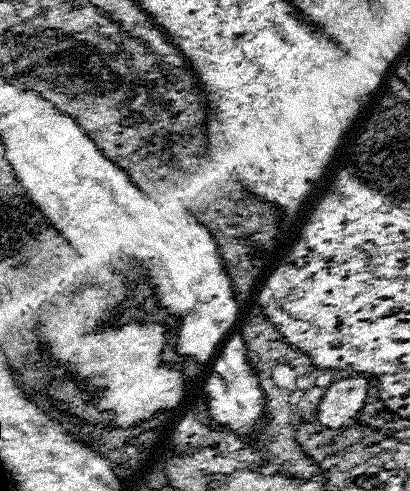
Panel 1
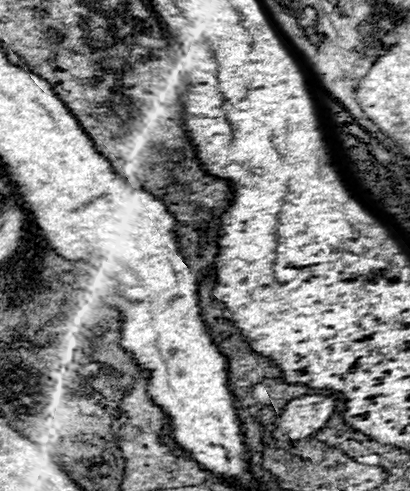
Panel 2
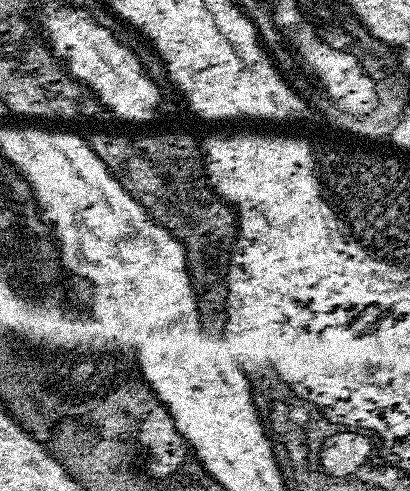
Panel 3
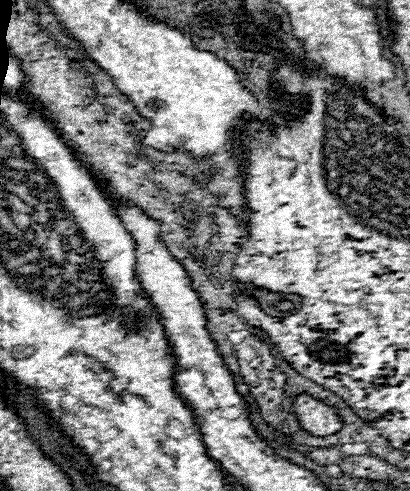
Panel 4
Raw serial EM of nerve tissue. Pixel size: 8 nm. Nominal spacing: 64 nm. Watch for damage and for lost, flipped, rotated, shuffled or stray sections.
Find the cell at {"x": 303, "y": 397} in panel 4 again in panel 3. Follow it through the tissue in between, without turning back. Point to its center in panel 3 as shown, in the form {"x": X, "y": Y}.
{"x": 342, "y": 454}

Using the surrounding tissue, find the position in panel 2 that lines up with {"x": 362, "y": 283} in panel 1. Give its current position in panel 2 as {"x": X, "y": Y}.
{"x": 354, "y": 300}

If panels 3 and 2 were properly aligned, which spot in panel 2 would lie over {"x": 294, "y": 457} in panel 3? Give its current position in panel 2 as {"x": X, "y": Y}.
{"x": 262, "y": 435}

